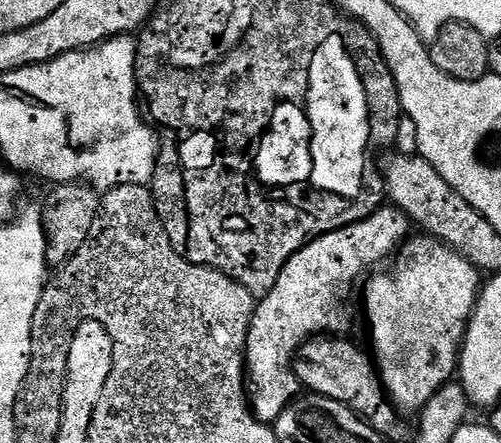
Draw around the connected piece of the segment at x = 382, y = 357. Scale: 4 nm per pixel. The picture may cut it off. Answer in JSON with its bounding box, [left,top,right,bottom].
[364,236,483,415]

